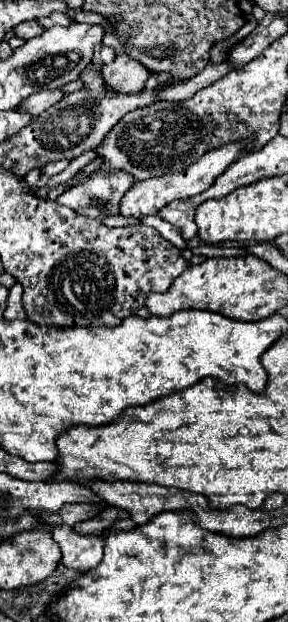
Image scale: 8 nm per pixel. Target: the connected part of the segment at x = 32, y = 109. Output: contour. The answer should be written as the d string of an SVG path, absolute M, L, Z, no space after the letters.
M58 89L58 91L42 91L42 93L36 93L32 97L28 97L20 107L18 111L22 113L28 113L32 117L38 117L40 113L44 113L48 107L52 107L54 103L58 103L58 99L62 99L64 93Z

